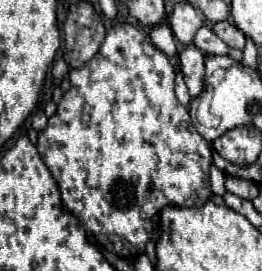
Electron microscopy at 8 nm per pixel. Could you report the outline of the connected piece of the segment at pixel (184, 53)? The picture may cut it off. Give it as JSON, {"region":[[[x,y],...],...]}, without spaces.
{"region":[[[193,43],[185,45],[179,51],[179,67],[181,67],[183,79],[191,97],[197,97],[203,91],[205,67],[203,67],[203,53]]]}

